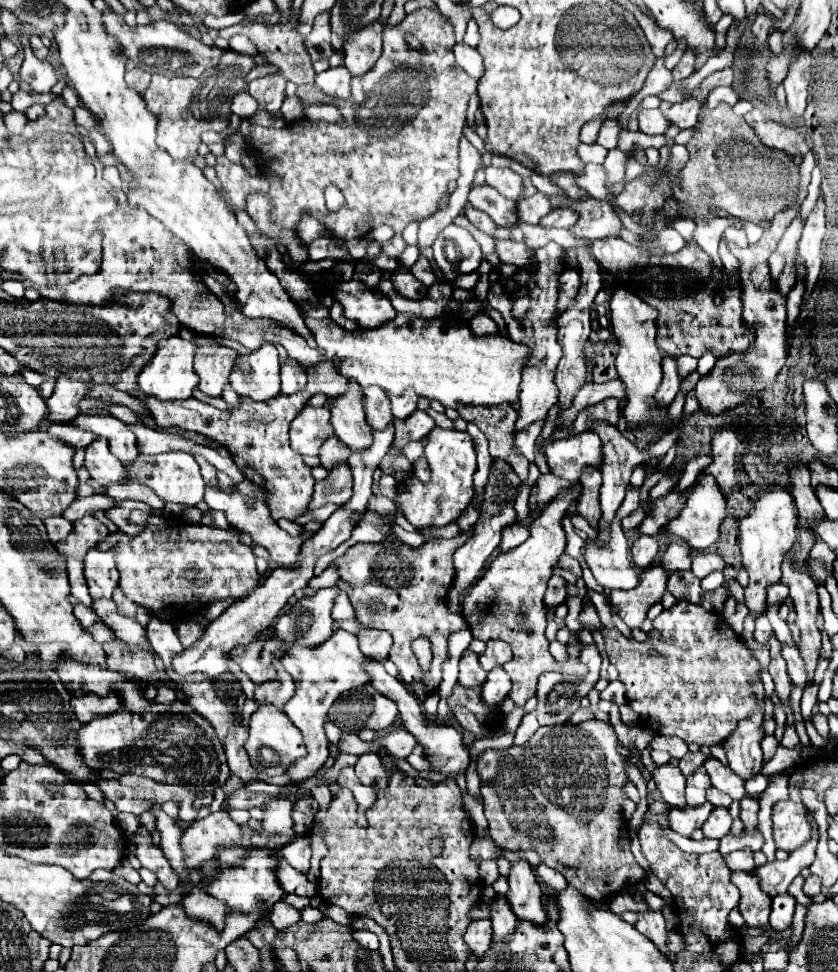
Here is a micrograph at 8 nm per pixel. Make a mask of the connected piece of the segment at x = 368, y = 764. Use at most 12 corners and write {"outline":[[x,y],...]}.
{"outline":[[376,753],[360,755],[358,779],[374,789],[388,785],[388,773]]}

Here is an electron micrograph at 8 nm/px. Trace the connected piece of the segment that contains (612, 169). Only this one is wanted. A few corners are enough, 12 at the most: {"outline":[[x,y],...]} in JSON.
{"outline":[[608,151],[604,169],[612,183],[624,181],[632,153]]}

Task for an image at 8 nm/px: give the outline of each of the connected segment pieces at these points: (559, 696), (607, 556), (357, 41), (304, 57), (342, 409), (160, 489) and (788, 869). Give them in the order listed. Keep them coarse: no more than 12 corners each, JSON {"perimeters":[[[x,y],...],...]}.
{"perimeters":[[[596,645],[580,651],[588,673],[568,679],[540,675],[532,713],[524,715],[514,745],[542,725],[566,723],[600,677]],[[614,519],[608,543],[586,541],[584,557],[602,587],[636,587],[640,571]],[[382,25],[344,43],[344,67],[364,75],[382,51]],[[296,23],[234,25],[294,85],[312,85],[314,69]],[[356,381],[332,399],[334,435],[350,451],[372,445]],[[188,453],[140,455],[124,483],[150,487],[170,503],[204,499],[200,467]],[[818,829],[786,861],[772,861],[754,871],[770,897],[786,893],[800,871],[812,865]]]}

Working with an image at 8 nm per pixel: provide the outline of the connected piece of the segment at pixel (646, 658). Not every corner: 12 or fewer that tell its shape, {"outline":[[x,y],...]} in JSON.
{"outline":[[686,601],[644,643],[602,629],[630,707],[724,743],[760,709],[758,659]]}

